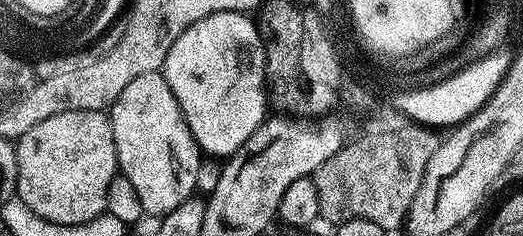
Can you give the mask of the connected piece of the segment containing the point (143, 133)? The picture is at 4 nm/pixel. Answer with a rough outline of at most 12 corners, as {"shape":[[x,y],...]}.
{"shape":[[163,71],[112,103],[119,171],[149,217],[197,191],[200,147]]}

